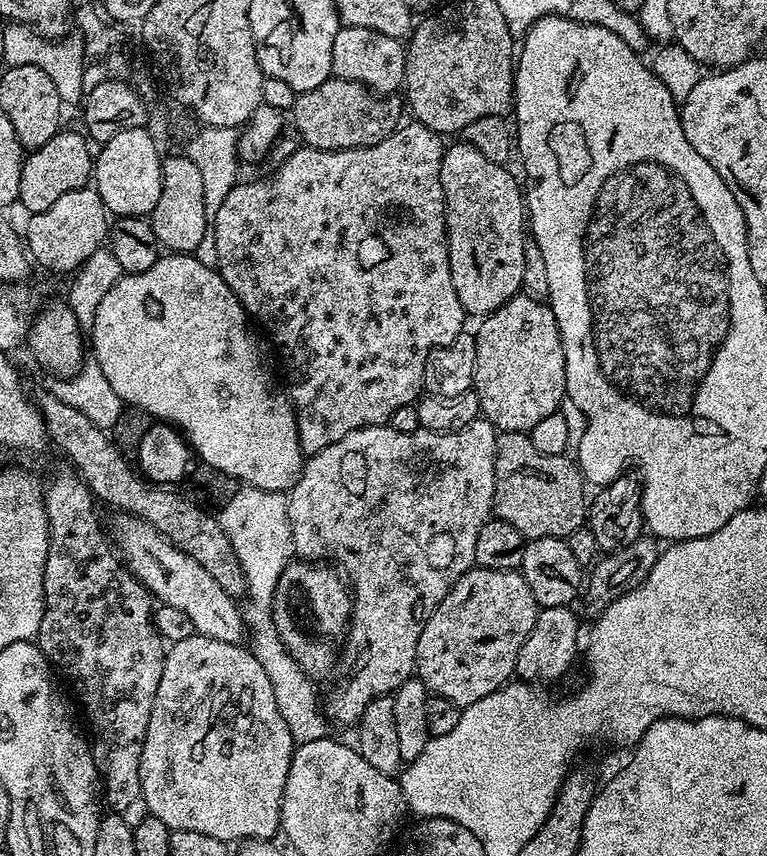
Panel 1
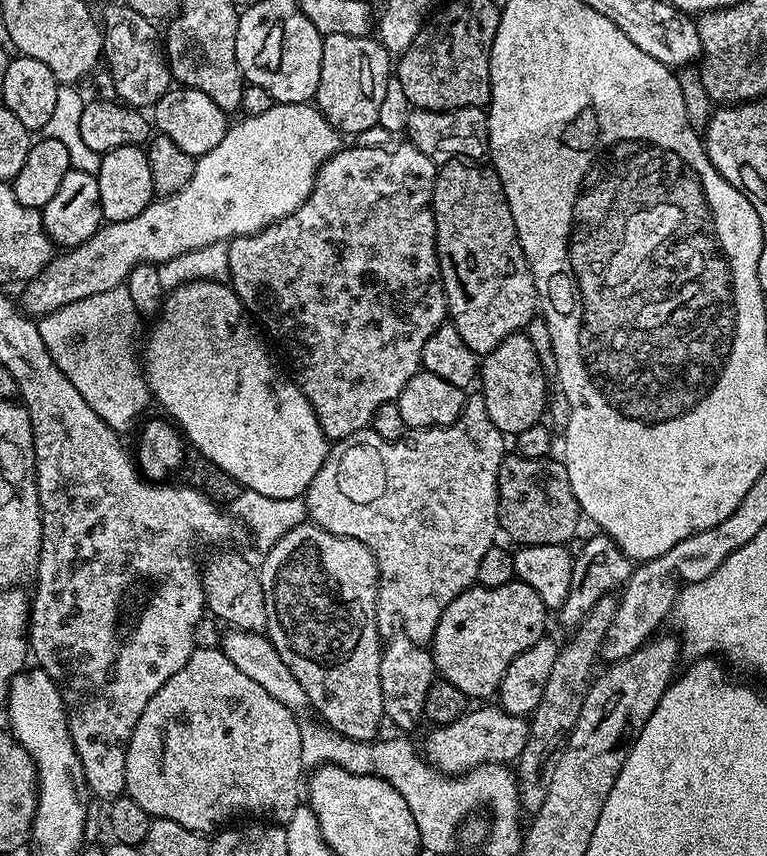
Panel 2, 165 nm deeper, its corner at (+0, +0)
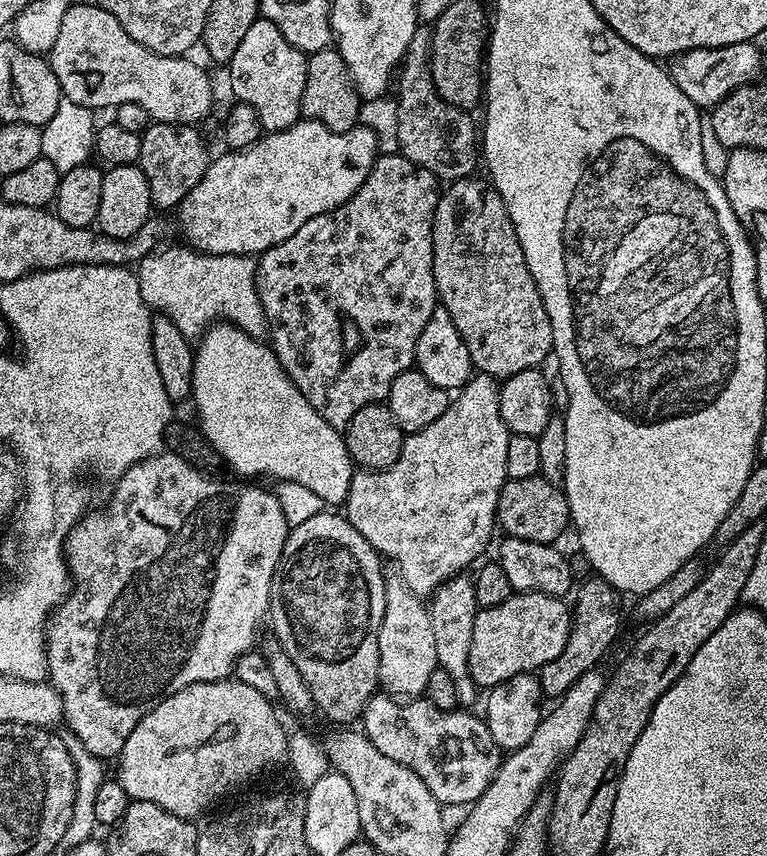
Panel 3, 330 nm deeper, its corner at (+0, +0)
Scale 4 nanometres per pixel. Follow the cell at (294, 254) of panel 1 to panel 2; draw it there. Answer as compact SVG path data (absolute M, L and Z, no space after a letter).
M410 142L403 143L396 144L393 148L341 147L340 151L320 167L310 198L306 198L306 202L298 206L294 214L258 230L258 234L239 236L227 241L230 258L228 280L232 291L262 328L264 323L263 331L268 331L284 347L296 385L300 387L302 394L306 394L322 430L332 442L345 440L358 430L369 427L378 406L391 404L400 397L402 386L406 386L406 382L410 382L410 378L414 378L414 374L421 371L422 346L426 346L426 338L430 338L430 334L434 334L434 330L438 330L440 325L445 323L448 314L448 299L444 296L440 263L436 257L436 223L432 209L438 165L426 158L426 154L422 154L422 150L418 150Z

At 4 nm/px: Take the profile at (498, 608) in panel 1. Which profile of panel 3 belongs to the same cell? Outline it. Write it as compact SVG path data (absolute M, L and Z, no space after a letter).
M516 592L502 606L490 606L477 611L474 618L474 638L470 638L470 662L468 669L472 681L481 689L491 690L496 684L506 682L523 672L535 673L546 662L554 662L558 654L562 654L562 646L566 646L566 638L570 638L572 629L571 607L558 596L547 596L541 592Z

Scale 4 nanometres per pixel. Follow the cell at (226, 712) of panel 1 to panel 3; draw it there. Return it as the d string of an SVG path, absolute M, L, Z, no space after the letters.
M238 679L198 682L159 700L151 710L130 730L126 746L118 757L118 779L126 790L129 801L154 802L170 814L192 820L200 816L215 800L259 774L263 768L285 759L288 754L289 733L276 713L275 703L249 684Z

